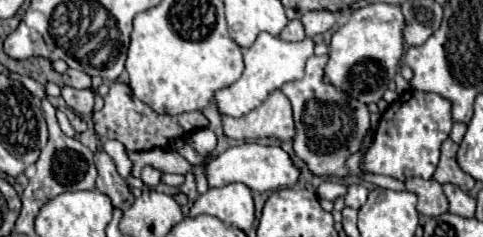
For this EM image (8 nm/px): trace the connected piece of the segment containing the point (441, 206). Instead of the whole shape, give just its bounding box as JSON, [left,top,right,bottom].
[404,177,448,217]

